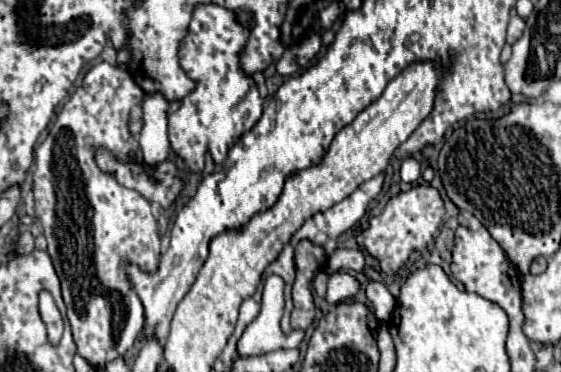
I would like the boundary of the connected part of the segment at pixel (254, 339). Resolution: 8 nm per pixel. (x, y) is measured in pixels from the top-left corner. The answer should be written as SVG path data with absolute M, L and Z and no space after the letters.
M262 307L260 315L246 327L244 335L238 341L240 355L262 355L276 349L292 349L304 341L305 332L294 330L284 335L280 329L280 311L266 311Z

